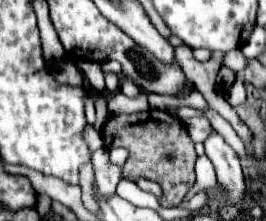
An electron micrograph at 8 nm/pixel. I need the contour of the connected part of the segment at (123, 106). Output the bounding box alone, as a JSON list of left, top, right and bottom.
[109,89,149,113]

